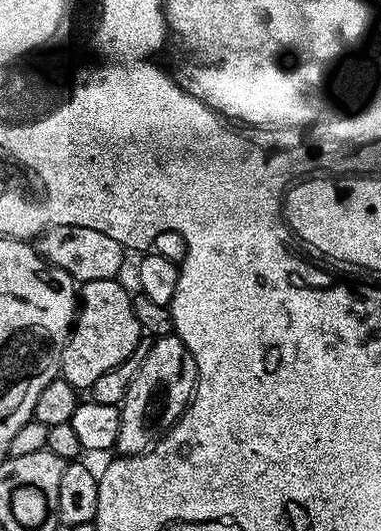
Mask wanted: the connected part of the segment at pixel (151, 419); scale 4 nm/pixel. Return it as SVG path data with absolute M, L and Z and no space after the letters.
M172 333L158 336L152 342L145 361L141 361L141 369L137 369L133 381L129 381L129 389L119 407L121 433L115 442L118 454L142 455L151 450L187 410L198 377L193 353L189 353L178 335Z

